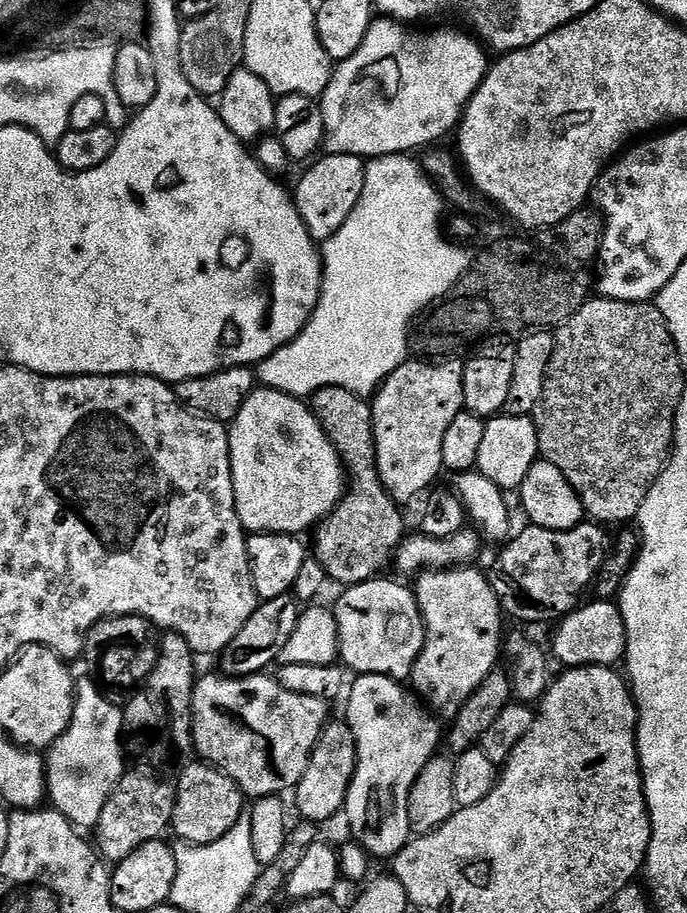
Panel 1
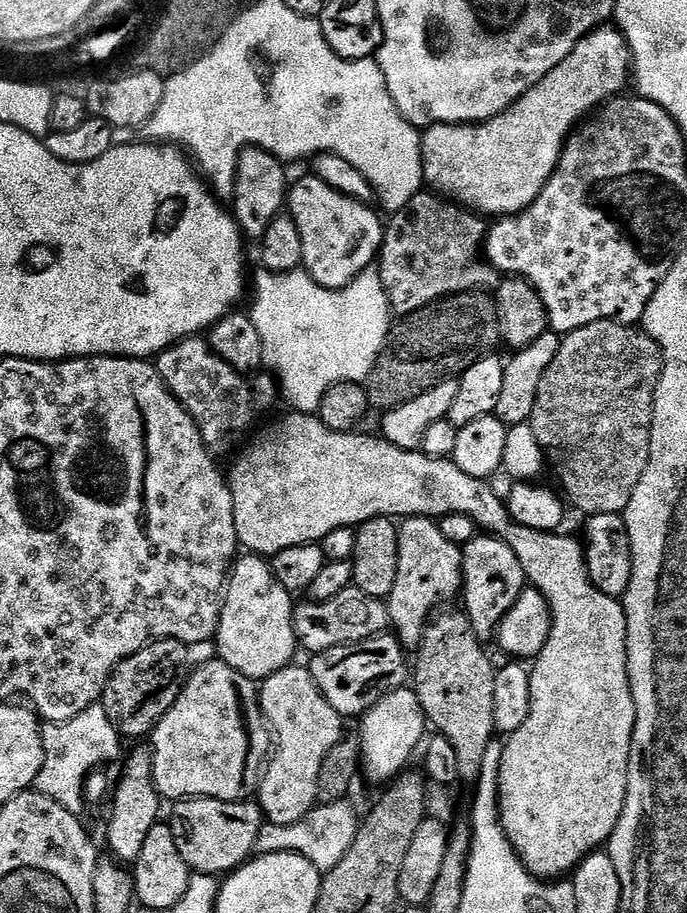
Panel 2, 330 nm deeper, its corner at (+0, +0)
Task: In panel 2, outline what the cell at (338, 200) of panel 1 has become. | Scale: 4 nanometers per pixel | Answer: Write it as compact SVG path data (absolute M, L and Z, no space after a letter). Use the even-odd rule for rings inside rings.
M305 174L288 189L286 201L294 226L302 234L303 271L323 288L345 288L347 284L369 271L380 255L385 225L365 201L355 200L319 180Z

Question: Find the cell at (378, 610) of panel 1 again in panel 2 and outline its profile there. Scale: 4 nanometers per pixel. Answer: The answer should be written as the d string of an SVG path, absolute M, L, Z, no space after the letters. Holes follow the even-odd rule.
M355 586L342 590L342 594L338 594L321 604L315 602L303 603L295 605L292 613L292 625L296 631L297 645L303 651L305 648L308 654L325 652L334 646L342 646L343 644L357 644L360 640L369 640L372 636L381 635L390 624L387 603L384 600L374 599L370 594L362 594L362 590L358 590Z

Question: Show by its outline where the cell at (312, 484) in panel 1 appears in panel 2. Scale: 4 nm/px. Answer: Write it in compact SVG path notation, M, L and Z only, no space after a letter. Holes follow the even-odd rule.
M295 410L289 411L289 413L289 416L274 421L269 428L261 427L247 441L247 444L249 443L248 449L244 453L241 451L235 457L235 459L237 458L236 465L233 466L232 472L229 471L228 474L231 497L234 498L236 538L243 547L244 544L248 547L245 549L249 553L261 558L271 558L277 556L282 550L290 550L290 546L319 542L324 539L326 534L330 534L330 530L359 526L375 516L443 518L450 515L464 515L473 521L477 529L498 536L510 545L514 554L518 554L518 562L522 566L527 583L531 587L537 588L548 600L548 609L552 612L552 629L548 634L548 641L534 658L533 664L536 665L531 665L530 668L530 714L526 714L526 722L522 722L522 726L518 726L518 730L511 733L504 744L504 753L500 759L500 770L496 773L496 795L500 805L500 825L503 826L506 838L512 843L512 849L520 856L524 867L537 878L567 877L564 875L568 871L569 875L579 865L580 861L591 856L601 846L607 845L609 838L612 837L612 831L618 826L618 818L622 818L622 810L626 802L628 763L630 762L632 735L634 734L634 722L636 721L636 703L632 697L632 687L628 677L628 623L626 622L623 603L615 596L602 594L592 584L592 579L588 577L588 564L584 560L584 545L577 537L575 540L572 536L560 536L559 531L539 532L533 528L523 528L508 513L507 503L501 497L499 500L487 488L489 485L485 481L470 478L470 474L462 474L462 470L458 470L458 466L452 463L451 459L426 456L420 450L407 452L405 448L394 446L390 441L381 438L379 435L376 435L377 437L356 436L360 434L355 431L335 432L326 427L315 415Z

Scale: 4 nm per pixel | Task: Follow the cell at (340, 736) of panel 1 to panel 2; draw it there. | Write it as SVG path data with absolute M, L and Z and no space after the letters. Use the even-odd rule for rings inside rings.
M289 666L278 670L273 676L266 677L258 688L260 711L264 713L274 733L274 747L263 769L258 789L260 811L264 813L269 824L296 824L307 812L317 807L318 770L322 770L322 762L326 754L330 754L330 750L342 738L340 713L334 710L334 706L330 706L330 702L326 702L326 698L314 682L311 671L307 667L296 667Z

